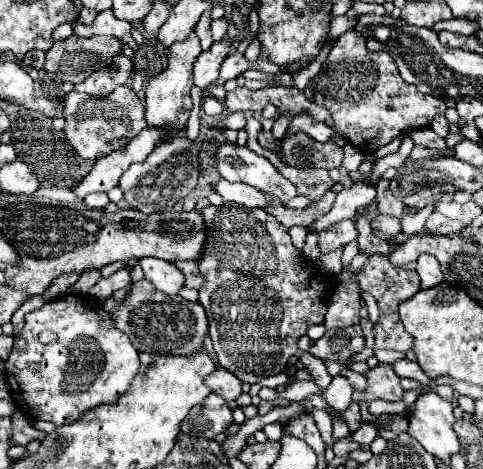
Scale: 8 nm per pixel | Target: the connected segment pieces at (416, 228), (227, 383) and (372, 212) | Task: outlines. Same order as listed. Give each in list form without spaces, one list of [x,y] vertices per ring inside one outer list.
[[[437,202],[420,209],[415,215],[402,216],[402,232],[408,236],[413,236],[424,230],[424,224],[429,215],[432,214]]]
[[[216,368],[212,376],[206,378],[206,384],[212,392],[220,394],[226,402],[234,402],[242,394],[242,380],[238,380],[232,372],[224,368]]]
[[[374,200],[374,202],[364,210],[364,214],[356,220],[356,228],[360,230],[360,238],[358,238],[360,252],[366,252],[366,254],[390,254],[390,246],[372,232],[370,222],[372,222],[376,216],[380,216],[380,212],[378,212],[378,202]]]

